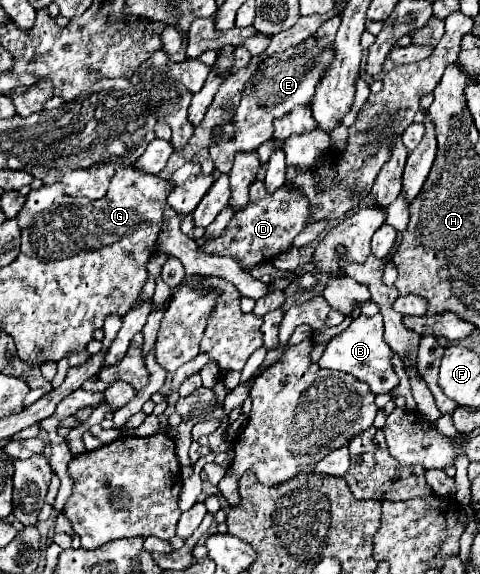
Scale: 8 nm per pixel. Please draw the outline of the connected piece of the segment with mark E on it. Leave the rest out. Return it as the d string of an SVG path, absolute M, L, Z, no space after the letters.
M312 36L296 48L288 48L282 54L266 58L260 64L258 72L246 82L234 120L220 126L218 136L212 138L210 156L216 164L216 170L222 174L228 174L232 168L234 156L238 152L256 152L260 144L272 139L274 120L288 114L294 106L308 104L312 100L314 88L322 78L322 74L326 72L326 68L330 66L332 58L334 58L334 48L322 50Z

